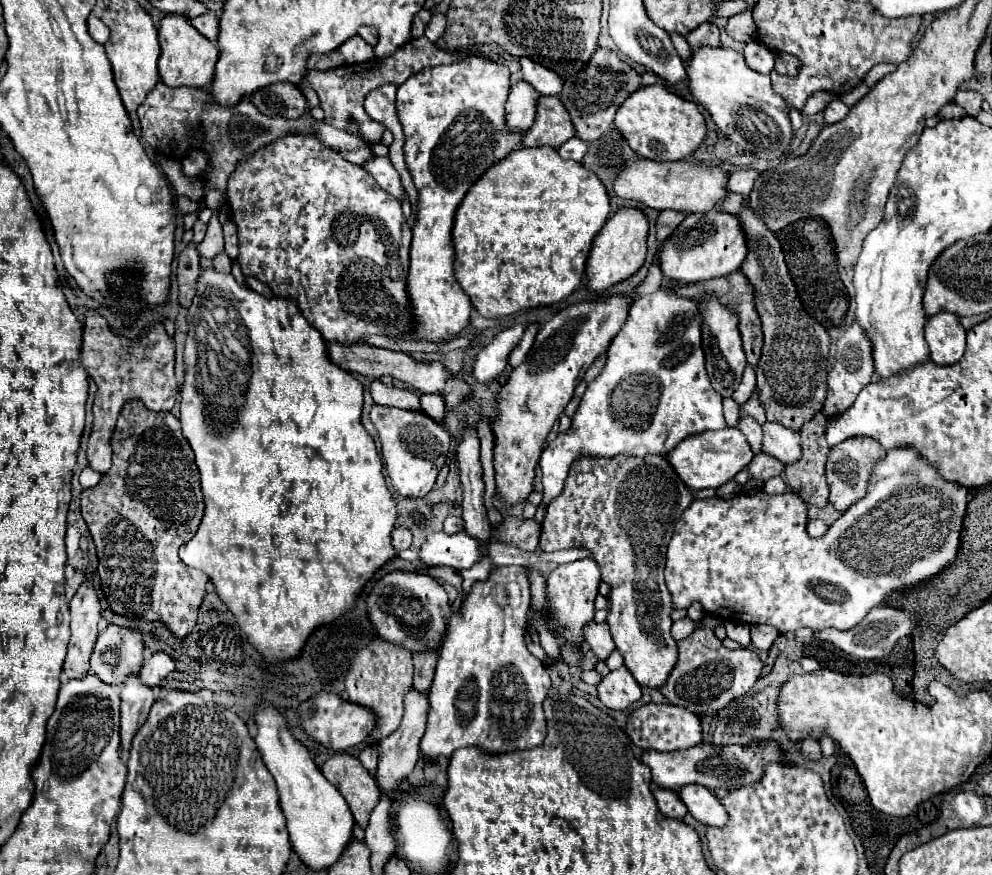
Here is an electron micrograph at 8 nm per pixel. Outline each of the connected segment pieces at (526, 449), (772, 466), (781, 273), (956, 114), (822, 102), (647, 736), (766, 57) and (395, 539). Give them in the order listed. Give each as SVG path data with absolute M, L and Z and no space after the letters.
M616 294L606 300L576 302L560 310L538 330L526 362L512 370L508 384L498 396L500 414L494 424L496 488L508 504L516 504L532 492L536 464L552 424L572 400L574 388L580 384L588 366L608 350L624 326L632 302L632 294Z
M756 454L748 464L748 472L752 474L752 478L758 478L762 482L766 482L768 478L780 476L782 470L784 470L784 464L768 454Z
M744 206L738 216L750 250L742 272L754 288L756 310L760 314L764 332L764 348L760 362L756 364L758 400L766 410L768 422L778 422L792 430L800 430L802 424L822 408L828 392L826 376L830 336L828 330L806 312L774 232L768 230L768 226L764 226L764 222L748 206Z
M948 102L940 112L938 112L938 118L960 118L964 116L964 110L956 104L956 102Z
M816 92L816 94L812 94L808 98L802 112L804 114L816 114L816 112L824 110L828 106L828 102L832 102L832 98L836 98L836 94L832 94L832 92Z
M644 704L628 716L626 734L630 740L642 750L658 750L658 752L674 752L682 748L692 748L702 742L702 722L698 714L684 710L674 704Z
M752 40L746 44L744 48L744 56L746 56L746 62L752 70L760 72L760 74L770 74L772 68L774 68L774 54L760 42Z
M394 528L394 532L392 532L392 546L394 546L394 550L400 554L400 552L408 550L410 544L412 544L410 530L406 530L406 528Z

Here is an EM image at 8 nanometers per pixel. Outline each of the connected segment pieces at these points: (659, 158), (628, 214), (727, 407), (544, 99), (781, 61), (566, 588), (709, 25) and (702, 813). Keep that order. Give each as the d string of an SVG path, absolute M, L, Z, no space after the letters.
M658 84L638 88L630 98L626 98L616 112L614 124L634 152L656 162L684 160L686 156L692 156L708 136L706 120L698 106Z
M620 208L614 216L610 216L604 228L594 238L588 256L588 266L586 266L588 288L594 292L602 292L608 286L632 276L646 260L648 230L650 230L650 218L640 208Z
M724 398L724 418L728 426L736 426L738 424L738 404L732 398Z
M540 96L536 122L524 134L524 146L552 146L558 148L574 136L572 118L564 110L558 96Z
M774 52L774 54L776 54L776 72L778 74L796 76L800 72L800 60L796 56L790 56L784 52Z
M582 558L576 562L560 564L550 572L546 582L548 582L546 598L548 598L550 624L566 628L564 636L572 642L582 644L584 642L582 626L594 618L594 598L598 594L598 584L600 584L600 568L596 566L596 560Z
M706 22L706 24L700 24L696 30L692 30L688 36L686 36L688 44L698 48L698 46L720 46L720 28L714 24L714 22Z
M690 784L678 790L680 800L686 804L688 812L706 826L722 828L728 822L728 812L724 810L722 802L704 786Z

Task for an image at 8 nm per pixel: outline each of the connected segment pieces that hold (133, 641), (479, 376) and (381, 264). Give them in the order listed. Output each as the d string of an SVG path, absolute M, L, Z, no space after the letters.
M108 624L94 646L90 672L102 682L122 684L128 674L136 674L144 660L142 634L132 628Z
M512 326L494 336L490 344L486 344L482 350L478 350L470 374L476 378L478 384L492 384L498 382L504 368L508 366L508 356L516 348L524 334L524 326Z
M288 134L272 142L270 146L254 152L250 158L238 164L236 172L228 180L228 202L232 206L232 220L238 226L240 234L240 266L246 276L254 276L260 282L268 284L274 296L292 296L304 318L314 324L316 330L324 336L328 344L338 342L344 346L352 344L362 344L364 336L368 334L378 334L378 336L388 336L388 338L406 338L414 334L416 322L412 316L412 302L408 298L408 258L410 258L410 240L412 240L412 228L410 222L402 214L402 206L398 198L392 198L388 192L378 188L374 180L364 174L358 180L358 172L364 172L360 166L346 162L336 150L326 148L322 142L318 142L314 136L298 136L298 134Z

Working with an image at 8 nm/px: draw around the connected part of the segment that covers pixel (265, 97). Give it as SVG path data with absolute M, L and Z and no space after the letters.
M278 82L264 86L252 94L252 104L266 116L298 118L308 108L308 102L298 86Z

